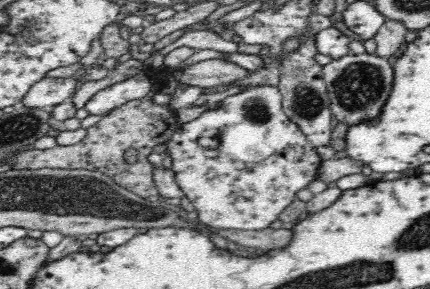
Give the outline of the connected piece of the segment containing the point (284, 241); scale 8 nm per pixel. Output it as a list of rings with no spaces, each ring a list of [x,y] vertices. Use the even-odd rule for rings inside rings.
[[[284,226],[282,229],[265,228],[263,230],[218,230],[217,228],[210,228],[219,232],[222,236],[229,239],[230,242],[236,243],[241,248],[261,248],[261,250],[270,252],[277,249],[283,249],[289,242],[293,240],[293,231],[291,227]]]

